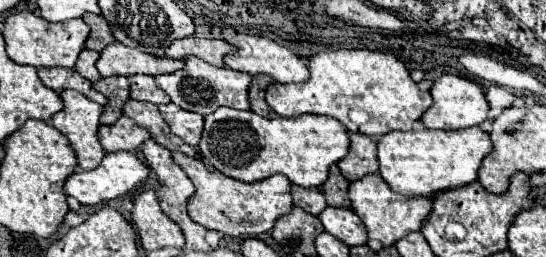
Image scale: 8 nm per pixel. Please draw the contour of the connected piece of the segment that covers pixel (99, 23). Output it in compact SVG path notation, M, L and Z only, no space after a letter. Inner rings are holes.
M85 16L83 20L91 26L91 36L89 36L85 48L101 52L105 46L115 42L115 38L111 34L111 28L109 28L109 24L107 24L107 20L103 16Z

